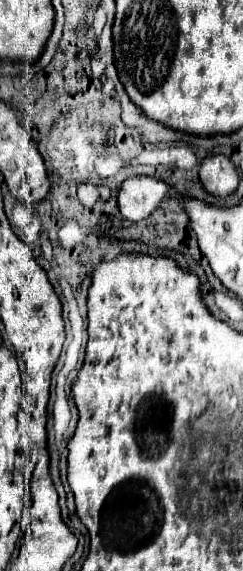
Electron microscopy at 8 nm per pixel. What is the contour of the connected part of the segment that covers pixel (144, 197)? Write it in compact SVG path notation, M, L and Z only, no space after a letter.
M136 176L124 180L118 194L118 208L126 220L144 220L168 198L174 198L172 186L152 176Z

